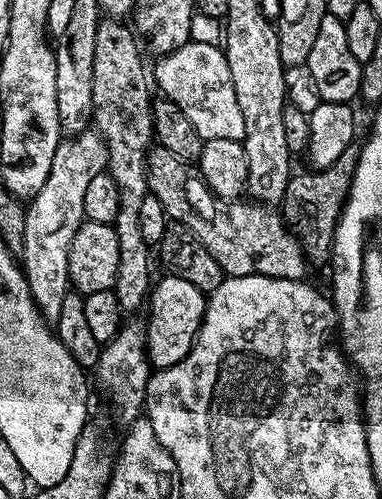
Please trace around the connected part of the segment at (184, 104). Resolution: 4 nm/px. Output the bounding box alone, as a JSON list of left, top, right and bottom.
[152,41,245,142]

